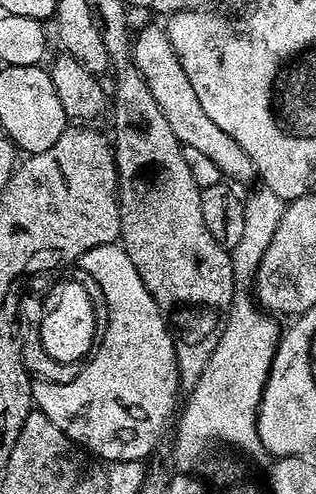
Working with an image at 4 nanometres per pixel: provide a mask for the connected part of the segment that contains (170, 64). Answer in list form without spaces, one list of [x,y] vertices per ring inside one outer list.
[[[162,26],[141,28],[131,44],[131,56],[137,69],[143,74],[144,81],[148,83],[149,92],[153,93],[154,100],[157,101],[166,120],[169,121],[169,126],[173,129],[173,134],[177,137],[179,144],[205,153],[205,157],[209,157],[209,161],[217,165],[220,176],[226,177],[232,184],[256,182],[255,166],[253,161],[249,161],[249,153],[245,153],[245,149],[241,149],[241,145],[237,145],[237,141],[233,141],[233,137],[229,137],[229,133],[225,133],[225,129],[221,129],[208,117],[205,109],[201,109],[201,101],[197,101],[197,93],[193,93],[193,85],[189,85],[189,77],[185,77],[185,69],[181,69],[181,63],[175,50],[171,48],[166,30]]]

